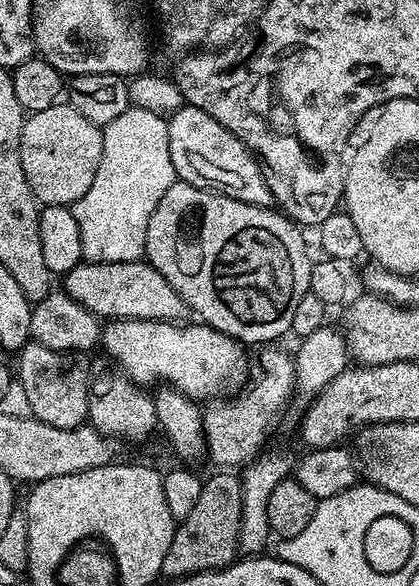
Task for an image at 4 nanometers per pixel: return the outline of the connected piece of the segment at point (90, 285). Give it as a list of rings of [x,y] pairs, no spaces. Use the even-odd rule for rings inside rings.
[[[124,261],[123,263],[78,263],[64,277],[64,290],[72,301],[84,305],[99,320],[143,319],[178,323],[188,315],[186,302],[156,273],[151,263]]]

